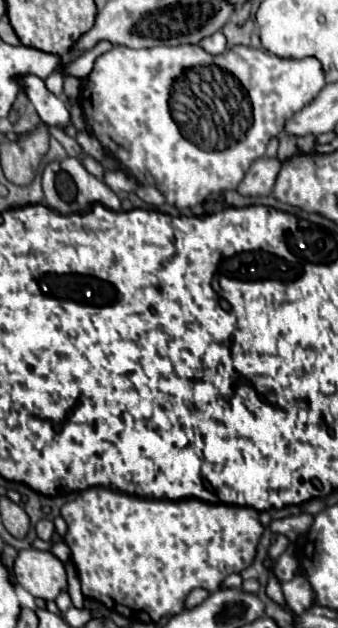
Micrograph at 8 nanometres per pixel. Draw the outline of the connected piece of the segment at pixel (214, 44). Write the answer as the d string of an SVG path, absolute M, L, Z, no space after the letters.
M213 33L213 35L209 35L209 37L205 37L205 39L201 39L199 41L199 45L207 51L207 53L211 53L211 55L219 55L219 53L223 53L225 51L225 37L223 37L223 33Z

